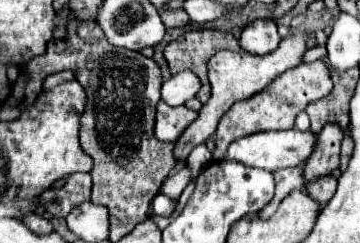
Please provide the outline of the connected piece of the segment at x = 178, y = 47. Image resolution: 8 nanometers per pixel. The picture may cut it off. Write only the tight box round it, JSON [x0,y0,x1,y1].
[164,28,238,104]

